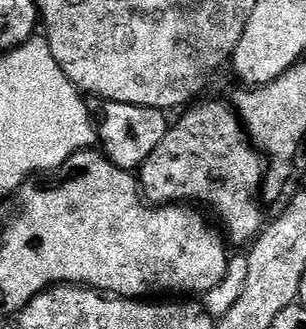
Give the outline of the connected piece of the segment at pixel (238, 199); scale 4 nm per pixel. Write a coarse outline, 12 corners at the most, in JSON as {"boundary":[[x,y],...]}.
{"boundary":[[232,106],[182,110],[139,168],[153,205],[206,203],[241,249],[267,163]]}

